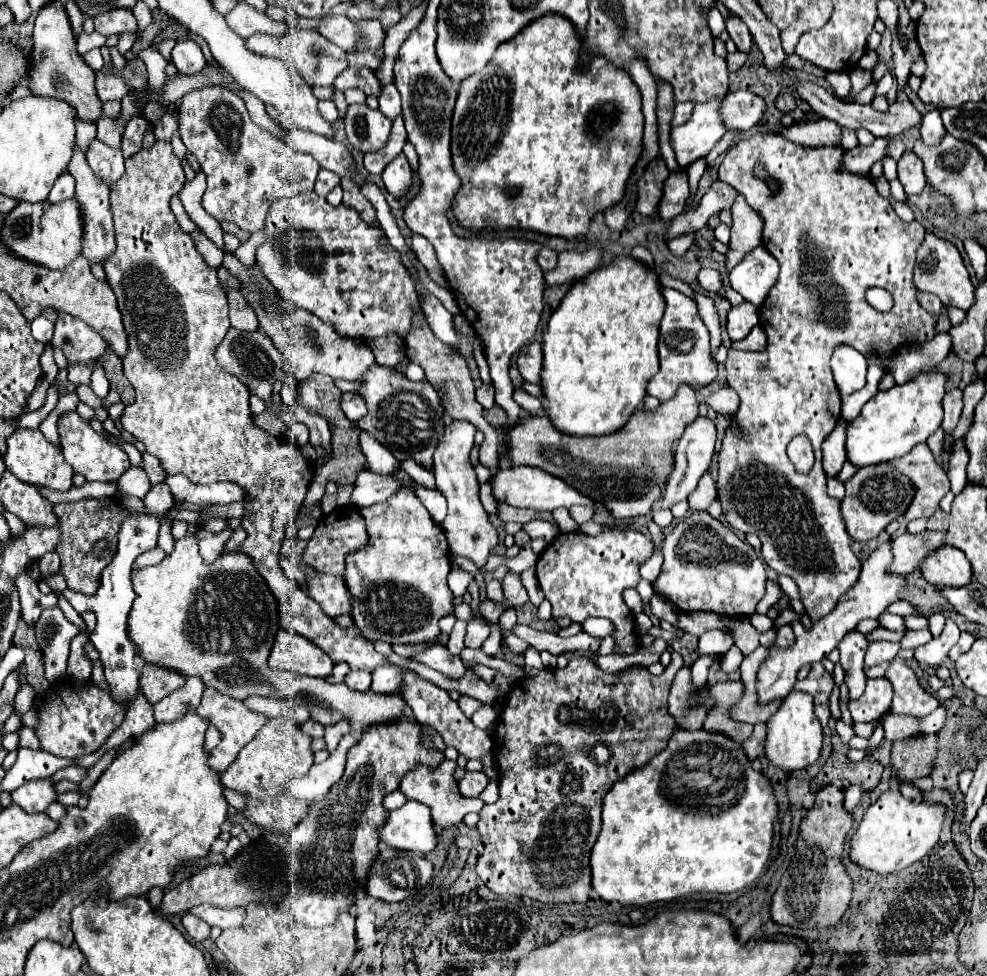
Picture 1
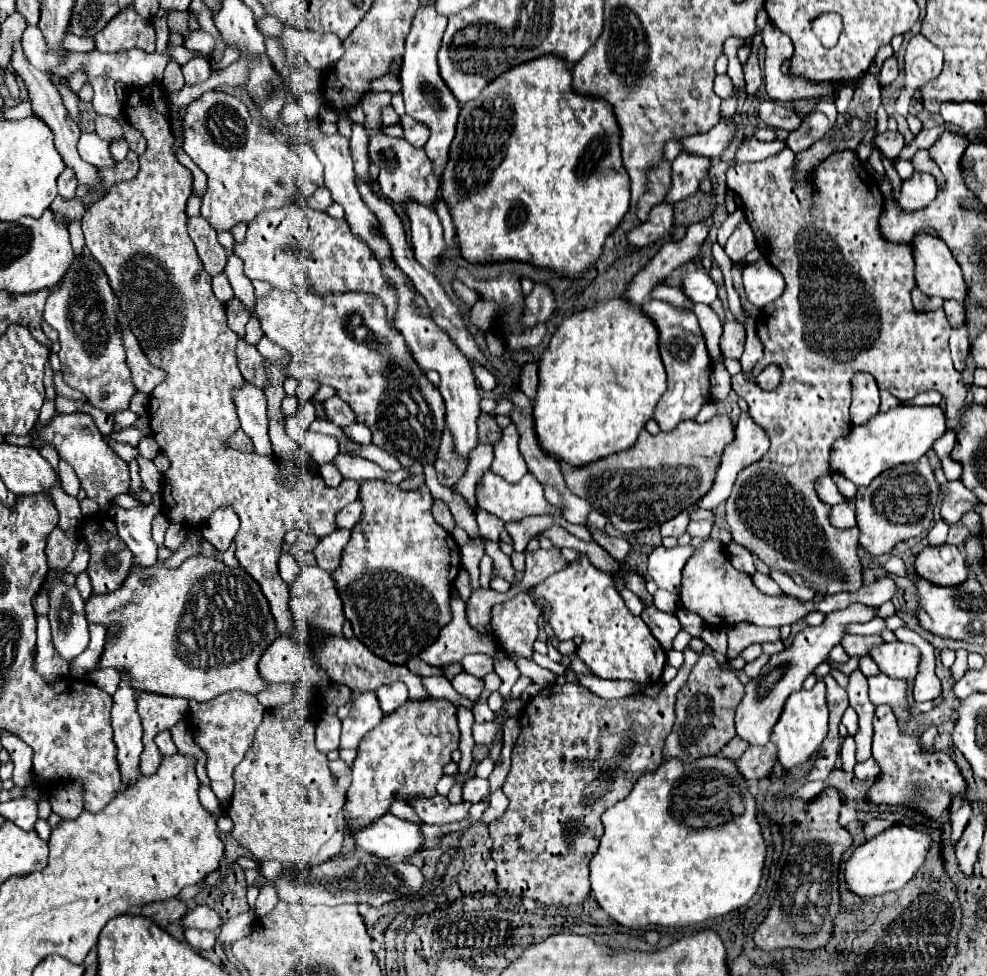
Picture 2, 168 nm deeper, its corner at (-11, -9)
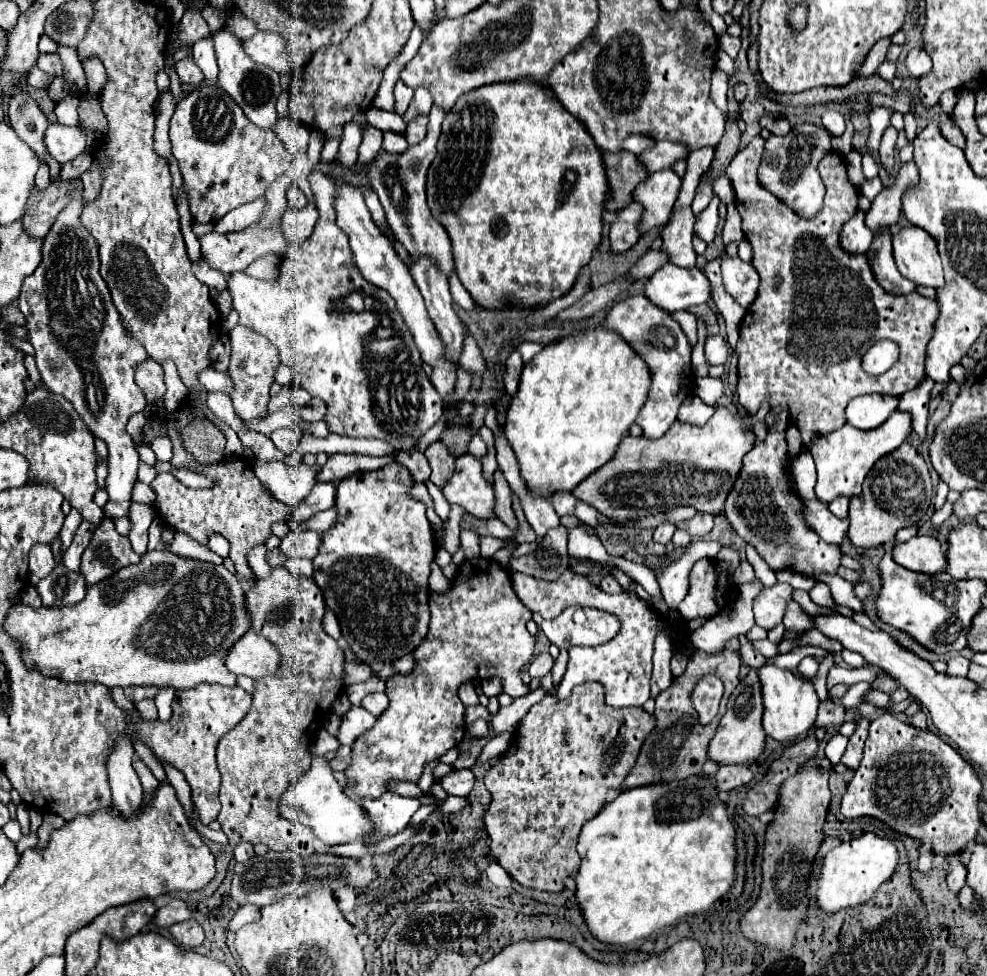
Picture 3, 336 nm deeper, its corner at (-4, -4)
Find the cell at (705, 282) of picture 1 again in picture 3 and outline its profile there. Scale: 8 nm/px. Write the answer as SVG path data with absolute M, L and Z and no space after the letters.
M664 263L644 285L642 291L654 305L668 313L702 305L710 297L710 283L700 269L680 269Z

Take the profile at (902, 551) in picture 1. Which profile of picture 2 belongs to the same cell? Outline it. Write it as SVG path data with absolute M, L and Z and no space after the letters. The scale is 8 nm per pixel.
M705 538L703 542L699 542L699 546L695 546L695 554L687 560L687 564L683 568L679 598L681 598L683 608L699 614L707 626L731 628L739 622L749 622L755 626L777 626L779 628L783 624L793 624L793 622L801 620L811 610L821 610L823 614L829 614L829 612L845 608L853 602L861 602L867 606L881 606L883 602L891 600L895 596L895 592L897 592L895 582L889 576L883 576L875 584L863 586L857 592L851 592L851 594L841 592L835 596L825 596L821 602L813 602L813 600L801 602L791 596L783 596L783 598L767 596L755 586L755 582L749 574L733 568L733 564L725 552L725 544L721 540Z

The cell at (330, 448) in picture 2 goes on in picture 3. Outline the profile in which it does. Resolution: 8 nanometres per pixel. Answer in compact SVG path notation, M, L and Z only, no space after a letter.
M319 453L316 455L316 464L312 467L308 465L298 465L298 467L288 467L282 461L274 463L254 463L254 473L256 477L268 485L272 495L286 503L288 507L300 507L300 503L310 495L316 475L326 463L328 455Z

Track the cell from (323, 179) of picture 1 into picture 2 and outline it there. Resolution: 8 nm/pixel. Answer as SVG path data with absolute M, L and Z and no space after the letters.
M323 186L313 196L305 198L301 204L307 206L307 208L313 208L313 210L327 210L333 204L333 198L331 198L331 192Z

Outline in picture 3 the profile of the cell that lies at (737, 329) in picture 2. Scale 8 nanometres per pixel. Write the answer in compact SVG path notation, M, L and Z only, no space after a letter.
M716 335L716 337L708 337L704 341L704 357L708 365L722 365L728 359L728 343Z

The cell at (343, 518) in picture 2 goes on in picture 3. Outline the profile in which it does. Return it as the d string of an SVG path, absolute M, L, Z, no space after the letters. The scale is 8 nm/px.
M328 509L328 511L322 511L322 513L312 515L310 521L304 521L304 525L302 525L300 529L324 533L330 525L334 525L334 519L336 519L336 511L334 511L334 509Z

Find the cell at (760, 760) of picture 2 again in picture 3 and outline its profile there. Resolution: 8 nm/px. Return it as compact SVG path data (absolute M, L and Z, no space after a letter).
M722 765L714 775L718 791L732 791L736 787L746 785L754 777L750 765Z

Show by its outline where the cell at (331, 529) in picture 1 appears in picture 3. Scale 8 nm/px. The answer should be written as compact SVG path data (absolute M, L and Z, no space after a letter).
M290 531L282 543L280 549L286 557L306 557L306 559L314 559L318 555L318 547L322 543L322 535L316 531L300 531L294 533Z

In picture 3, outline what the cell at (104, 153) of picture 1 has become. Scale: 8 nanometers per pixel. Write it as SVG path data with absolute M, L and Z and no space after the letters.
M50 123L44 131L44 145L58 163L66 163L86 151L86 133L80 127Z

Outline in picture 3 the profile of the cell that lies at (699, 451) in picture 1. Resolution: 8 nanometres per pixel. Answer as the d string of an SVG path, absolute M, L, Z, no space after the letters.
M662 523L662 525L658 525L656 531L654 531L654 541L666 545L666 543L672 539L674 529L676 529L676 525L672 525L672 523Z

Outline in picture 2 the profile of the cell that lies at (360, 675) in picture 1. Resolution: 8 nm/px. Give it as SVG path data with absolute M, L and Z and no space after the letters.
M363 692L353 698L349 716L341 722L341 748L357 748L361 738L373 730L383 718L383 710L375 692Z

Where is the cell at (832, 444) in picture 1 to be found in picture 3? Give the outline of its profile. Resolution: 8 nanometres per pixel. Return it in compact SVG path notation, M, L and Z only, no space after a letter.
M838 497L838 499L834 499L834 501L828 505L828 509L830 509L836 517L846 519L846 517L848 517L848 499L846 499L846 497Z

